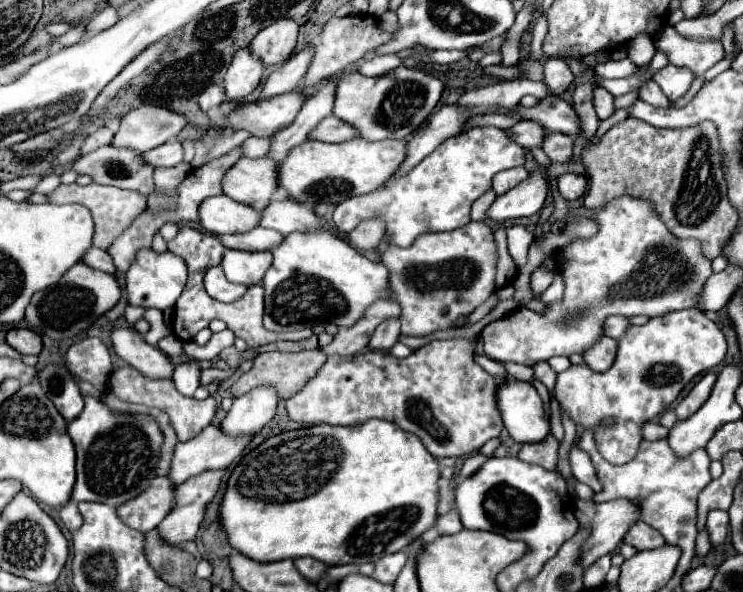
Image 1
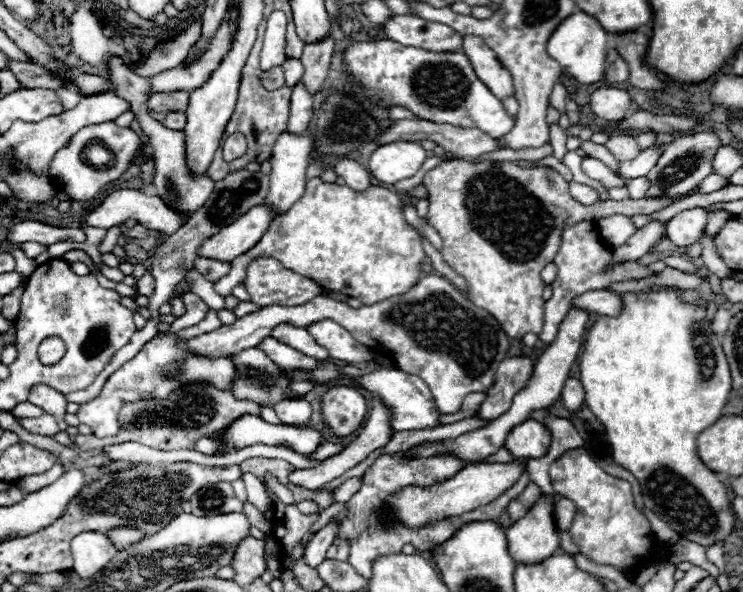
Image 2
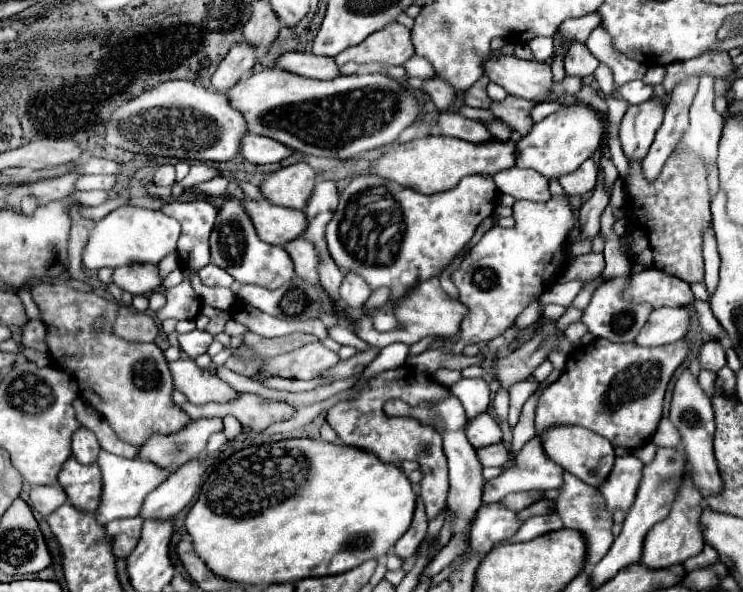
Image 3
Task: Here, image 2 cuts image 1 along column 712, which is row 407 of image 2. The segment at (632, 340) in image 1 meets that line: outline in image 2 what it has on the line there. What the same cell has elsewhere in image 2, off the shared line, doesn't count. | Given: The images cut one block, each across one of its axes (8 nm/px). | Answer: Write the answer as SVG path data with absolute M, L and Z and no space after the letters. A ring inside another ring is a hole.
M332 386L322 398L322 418L336 436L352 434L366 416L366 398L352 386Z

